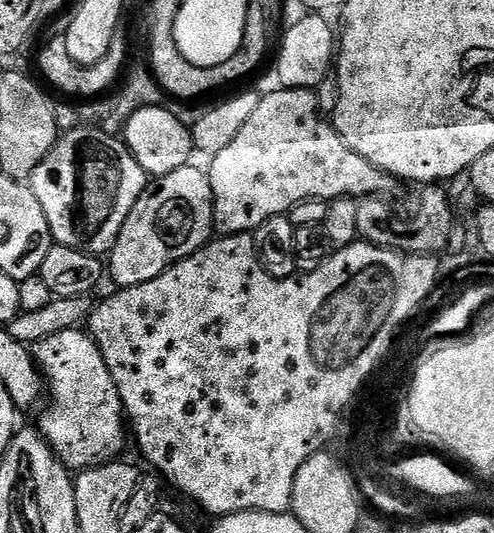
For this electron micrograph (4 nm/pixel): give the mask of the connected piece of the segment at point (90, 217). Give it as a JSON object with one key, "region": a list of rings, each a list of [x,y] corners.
{"region":[[[102,127],[70,129],[61,134],[54,145],[42,157],[42,161],[28,174],[30,190],[36,195],[36,203],[44,209],[50,236],[57,244],[102,255],[109,250],[118,237],[124,219],[132,211],[136,199],[148,188],[148,174],[136,163],[126,148],[125,140],[105,133]]]}

